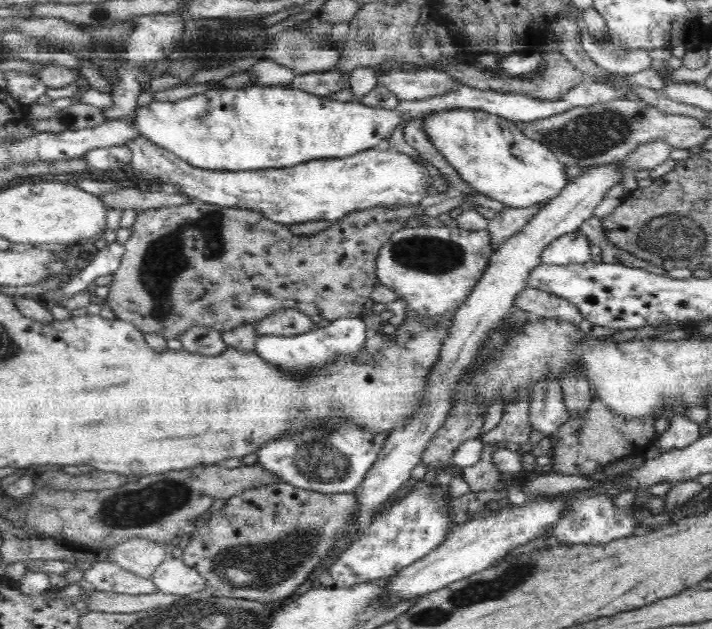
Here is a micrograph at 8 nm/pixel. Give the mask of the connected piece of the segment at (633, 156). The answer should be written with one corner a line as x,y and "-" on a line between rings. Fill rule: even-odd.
648,142
638,146
626,159
623,160
622,169
624,176
618,184
630,188
630,192
636,188
636,172
640,170
652,171
662,162
670,160
676,148
666,142

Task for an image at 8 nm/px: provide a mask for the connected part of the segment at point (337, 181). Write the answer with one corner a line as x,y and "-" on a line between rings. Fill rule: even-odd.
133,141
128,144
132,152
130,165
134,176
146,184
174,184
181,196
202,200
205,204
218,204
228,209
246,209
263,214
270,221
280,225
302,225
310,221
339,221
347,214
356,213
372,207
401,207
419,203
432,188
432,180
425,167
416,164
406,154
400,154
389,148
369,149
355,157
328,158
304,162
303,165
284,169
254,171
220,172
218,170
197,169
189,166
185,160
176,157
168,150
160,149
148,141

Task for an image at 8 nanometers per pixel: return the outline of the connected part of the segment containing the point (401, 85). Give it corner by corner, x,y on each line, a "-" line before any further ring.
376,65
372,69
376,73
377,83
391,90
399,101
424,101
426,98
442,97
446,92
464,85
446,71
438,69
417,68
415,71
398,72
393,66
383,72

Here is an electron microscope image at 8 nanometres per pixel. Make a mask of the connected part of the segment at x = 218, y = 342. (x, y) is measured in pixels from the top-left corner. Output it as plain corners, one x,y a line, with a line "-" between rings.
192,326
182,332
178,339
184,350
202,356
218,356
226,350
227,346
222,339
221,332
208,326

